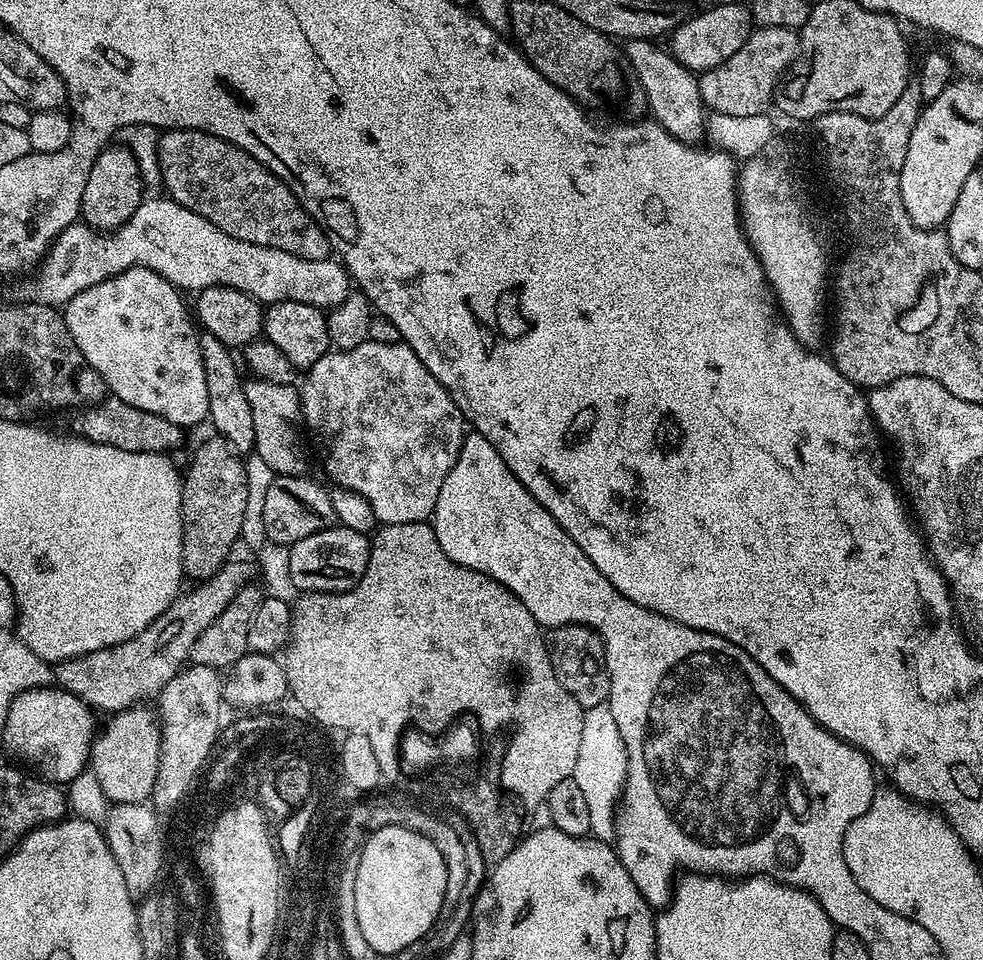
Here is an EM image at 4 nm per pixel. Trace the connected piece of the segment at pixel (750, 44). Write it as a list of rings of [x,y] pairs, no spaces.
[[[753,27],[746,42],[742,42],[742,50],[730,54],[722,66],[699,73],[705,109],[722,114],[738,114],[738,118],[765,115],[773,107],[776,89],[791,68],[792,59],[799,48],[800,38],[795,28]]]

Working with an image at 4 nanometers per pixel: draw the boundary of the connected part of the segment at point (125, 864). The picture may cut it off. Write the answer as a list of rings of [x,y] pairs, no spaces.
[[[118,803],[109,807],[104,823],[105,840],[125,879],[127,892],[136,902],[145,899],[157,887],[160,872],[166,866],[161,855],[166,835],[156,815],[157,811],[147,803]]]

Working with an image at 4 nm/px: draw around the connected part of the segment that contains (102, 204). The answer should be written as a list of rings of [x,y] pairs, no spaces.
[[[109,146],[96,155],[94,166],[86,178],[86,191],[80,195],[80,215],[83,223],[97,232],[111,234],[121,228],[138,210],[141,200],[146,196],[144,177],[140,174],[140,167],[134,154],[128,147]]]

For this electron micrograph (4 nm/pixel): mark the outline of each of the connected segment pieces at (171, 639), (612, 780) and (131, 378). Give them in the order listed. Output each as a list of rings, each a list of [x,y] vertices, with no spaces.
[[[195,586],[189,587],[181,591],[161,616],[142,630],[142,634],[113,648],[60,661],[54,668],[55,683],[101,713],[115,714],[148,702],[151,696],[152,699],[159,697],[166,682],[189,663],[194,642],[198,642],[198,634],[210,626],[208,616],[212,616],[212,612],[216,612],[216,604],[204,604],[204,592],[199,592]]]
[[[587,709],[584,720],[588,724],[588,744],[581,742],[578,746],[578,762],[571,779],[578,782],[578,787],[586,798],[586,807],[590,810],[591,835],[597,840],[608,842],[616,834],[618,805],[626,782],[626,746],[616,732],[614,720],[604,720],[604,712]]]
[[[131,268],[82,290],[82,294],[63,305],[62,311],[83,363],[101,376],[111,395],[130,402],[130,406],[138,406],[138,410],[150,410],[150,414],[158,414],[179,428],[191,430],[195,424],[208,420],[206,370],[202,370],[197,325],[190,315],[189,305],[187,308],[180,296],[183,296],[181,289],[162,278],[162,274],[154,274],[149,268]]]

